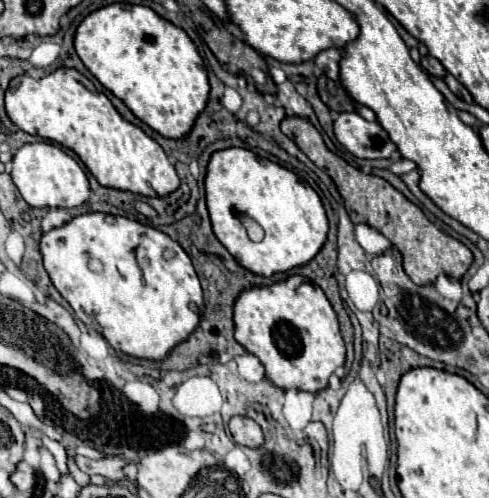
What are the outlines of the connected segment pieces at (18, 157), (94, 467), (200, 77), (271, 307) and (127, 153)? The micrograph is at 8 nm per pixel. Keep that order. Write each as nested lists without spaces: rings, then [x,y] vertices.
[[[36,142],[36,144],[24,144],[16,150],[12,168],[12,180],[22,194],[22,198],[34,206],[34,208],[72,208],[84,204],[92,190],[86,172],[78,164],[76,158],[66,154],[60,146],[52,142]]]
[[[76,456],[74,458],[78,468],[86,474],[100,474],[112,482],[118,482],[118,480],[124,480],[124,472],[122,472],[122,466],[124,462],[118,460],[118,458],[104,458],[104,460],[90,460],[90,458],[84,458],[84,456]]]
[[[118,2],[102,6],[88,14],[74,34],[74,48],[84,66],[106,86],[114,96],[118,96],[144,124],[162,136],[178,138],[190,132],[196,116],[202,112],[208,100],[208,76],[202,56],[198,54],[194,42],[188,34],[174,26],[170,20],[158,16],[152,8],[134,4],[122,6]]]
[[[288,276],[270,284],[268,288],[254,286],[242,290],[234,302],[234,330],[236,340],[264,364],[266,378],[270,378],[276,386],[284,390],[298,388],[314,394],[326,388],[330,374],[338,366],[342,366],[346,358],[346,348],[340,336],[336,312],[332,310],[332,304],[328,302],[322,288],[314,286],[306,276]]]
[[[58,68],[38,80],[30,78],[28,74],[12,78],[6,90],[6,114],[20,130],[34,134],[34,136],[42,136],[46,140],[58,142],[74,150],[102,186],[130,190],[140,196],[166,196],[174,192],[180,184],[178,174],[174,166],[170,164],[162,146],[156,140],[152,140],[142,128],[122,118],[106,94],[98,90],[90,90],[90,80],[74,68]]]

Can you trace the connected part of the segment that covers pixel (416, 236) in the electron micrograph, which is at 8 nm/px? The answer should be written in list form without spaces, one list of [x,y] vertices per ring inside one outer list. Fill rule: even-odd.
[[[286,116],[280,126],[282,126],[282,132],[288,138],[292,138],[298,144],[298,148],[304,150],[304,154],[336,182],[336,188],[340,196],[344,198],[344,206],[352,222],[368,222],[400,250],[404,272],[410,276],[414,284],[432,284],[438,274],[450,274],[460,280],[462,274],[470,268],[472,252],[460,240],[436,228],[416,204],[406,200],[384,178],[374,176],[374,174],[364,174],[358,168],[350,166],[340,156],[336,156],[334,152],[330,152],[322,140],[322,134],[312,126],[308,118],[302,118],[302,116],[288,118]]]

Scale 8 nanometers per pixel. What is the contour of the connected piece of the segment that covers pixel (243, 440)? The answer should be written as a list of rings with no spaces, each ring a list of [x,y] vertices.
[[[234,416],[230,420],[230,434],[236,444],[248,446],[248,448],[260,448],[264,444],[264,432],[262,428],[248,416]]]

